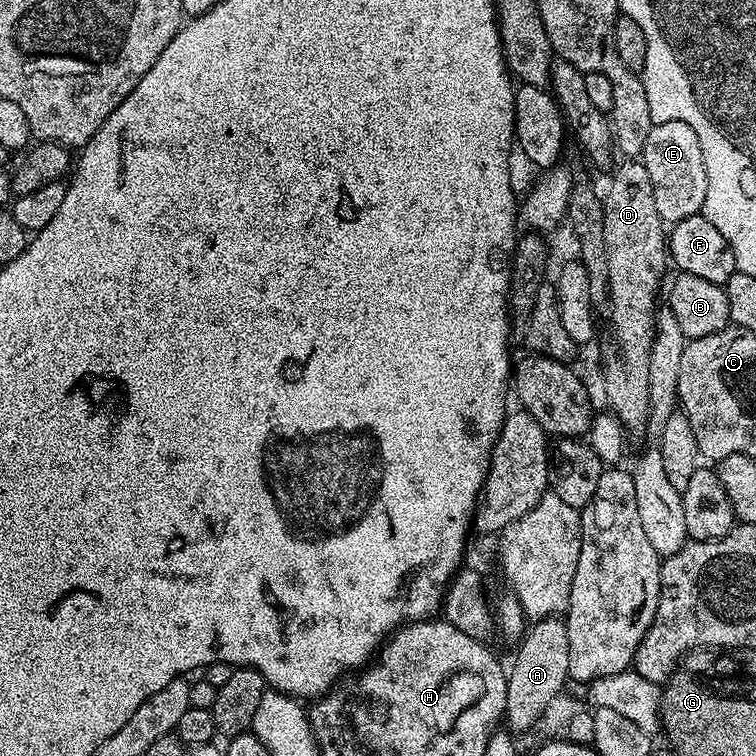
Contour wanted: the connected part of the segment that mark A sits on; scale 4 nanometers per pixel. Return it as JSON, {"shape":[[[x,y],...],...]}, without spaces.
{"shape":[[[560,616],[537,620],[525,631],[519,644],[520,649],[512,660],[512,668],[510,664],[506,672],[508,681],[503,718],[503,723],[516,734],[530,731],[543,718],[544,711],[555,702],[564,683],[569,683],[570,638],[567,623]]]}

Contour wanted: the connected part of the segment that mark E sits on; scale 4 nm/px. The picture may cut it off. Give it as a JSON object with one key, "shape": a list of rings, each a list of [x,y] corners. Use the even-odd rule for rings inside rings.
{"shape":[[[662,122],[653,124],[650,138],[646,138],[646,146],[642,163],[650,174],[650,182],[654,186],[654,206],[658,206],[658,214],[671,226],[682,222],[682,218],[690,218],[703,213],[706,202],[706,162],[702,158],[702,145],[698,143],[698,134],[686,126],[686,122]]]}

